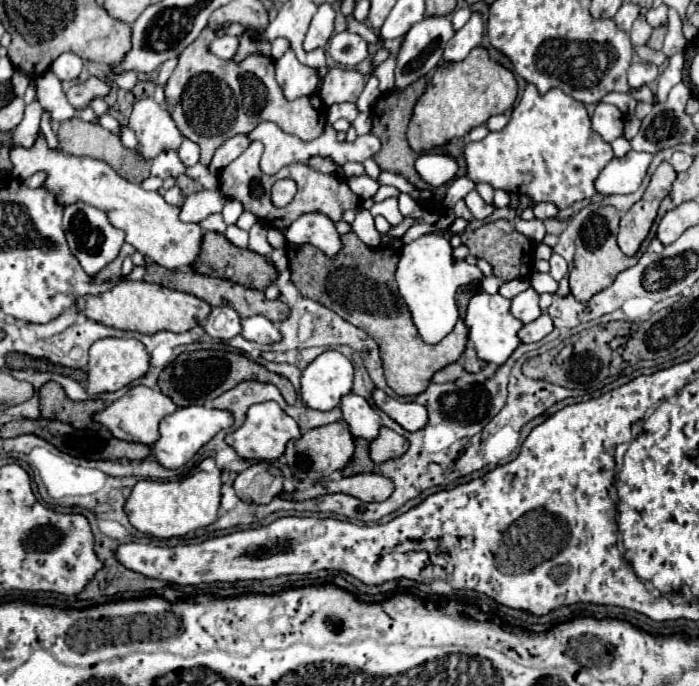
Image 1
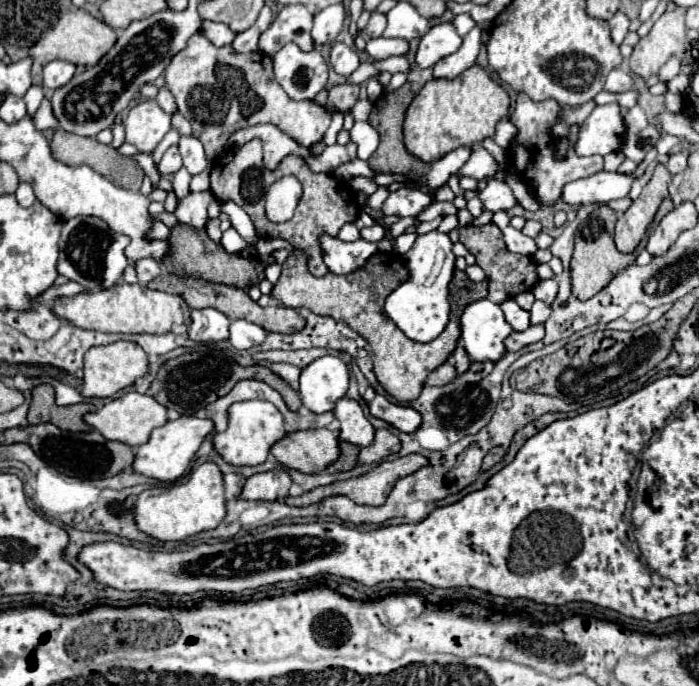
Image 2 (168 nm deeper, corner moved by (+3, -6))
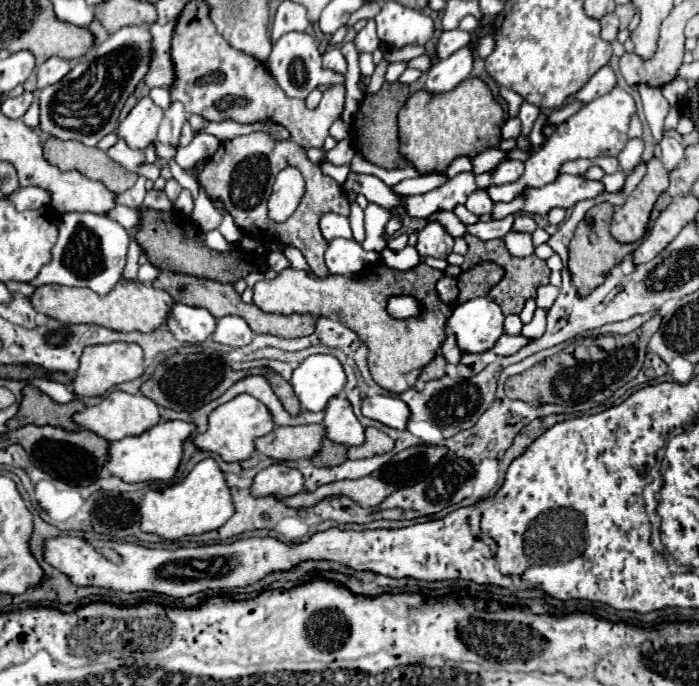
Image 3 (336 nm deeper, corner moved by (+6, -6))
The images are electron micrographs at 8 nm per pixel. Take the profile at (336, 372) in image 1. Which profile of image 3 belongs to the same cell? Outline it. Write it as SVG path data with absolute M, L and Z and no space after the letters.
M314 354L300 362L290 384L304 410L320 412L334 396L342 392L346 374L336 356Z

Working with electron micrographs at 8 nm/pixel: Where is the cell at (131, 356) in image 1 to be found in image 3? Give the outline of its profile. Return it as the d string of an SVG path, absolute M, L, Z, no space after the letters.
M112 342L112 344L98 344L88 346L80 358L80 368L74 378L74 392L78 396L102 396L116 384L136 380L144 374L144 356L138 344L128 342Z

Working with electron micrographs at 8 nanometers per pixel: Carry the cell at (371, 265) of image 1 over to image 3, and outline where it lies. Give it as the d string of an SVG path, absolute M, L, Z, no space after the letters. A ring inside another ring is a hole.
M420 262L410 270L394 270L382 264L382 274L376 268L368 274L358 278L352 276L326 276L318 278L306 270L286 268L272 280L262 280L254 286L254 304L264 312L272 314L312 314L312 316L326 316L332 320L342 322L350 330L358 334L358 338L368 346L368 368L378 386L392 394L402 394L410 390L424 366L436 356L438 348L446 340L446 314L450 316L456 306L472 300L476 296L488 296L492 286L502 280L502 268L494 262L482 262L474 268L462 272L458 276L458 298L454 304L446 304L440 300L436 292L436 282L444 276L442 270ZM392 294L416 294L420 302L424 302L424 318L408 318L408 322L396 322L388 318L384 310L384 302Z

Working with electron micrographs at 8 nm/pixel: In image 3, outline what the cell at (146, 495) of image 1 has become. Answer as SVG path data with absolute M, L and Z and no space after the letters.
M212 458L198 462L184 482L168 486L164 490L148 490L140 502L142 532L158 534L166 541L179 541L182 536L196 536L208 530L220 528L234 514L230 488L224 474Z

